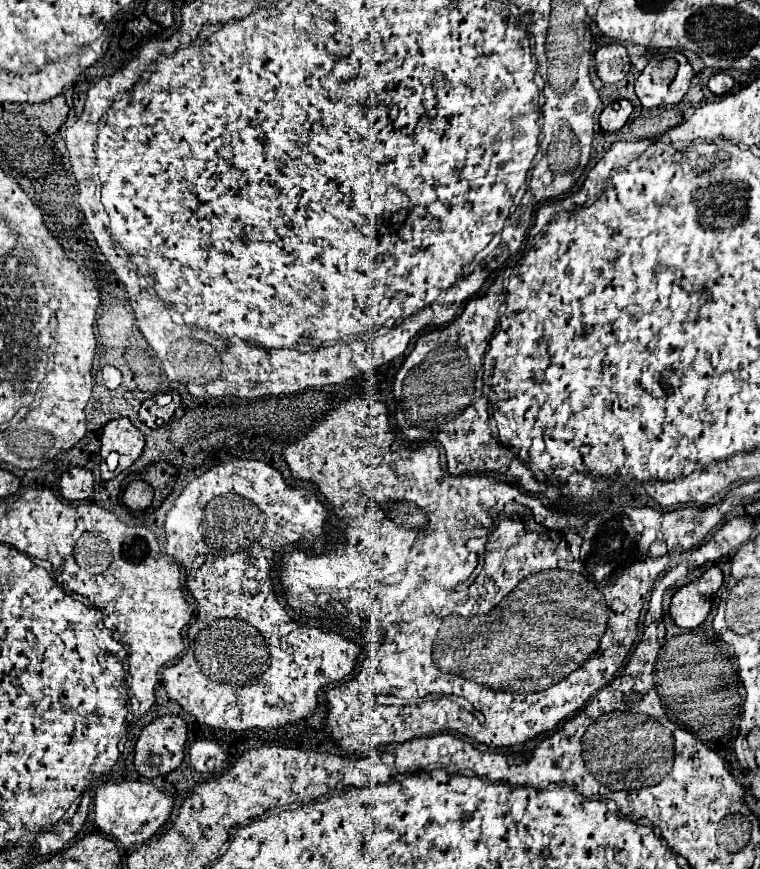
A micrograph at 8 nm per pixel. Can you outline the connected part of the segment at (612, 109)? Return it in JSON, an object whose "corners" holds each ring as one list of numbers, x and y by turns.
{"corners":[[614,101,610,105,604,107,604,111,600,113,600,127,604,131,618,131,620,127,626,125,626,121,630,119,632,113,632,103,630,101]]}

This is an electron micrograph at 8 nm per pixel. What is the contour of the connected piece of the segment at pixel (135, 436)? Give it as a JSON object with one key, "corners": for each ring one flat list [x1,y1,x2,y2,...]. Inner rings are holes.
{"corners":[[130,419,108,421,102,429,100,441,102,441,102,447,100,447,102,467,104,467,104,459,108,457,110,451,120,453,120,465,118,465,116,473,130,467,144,449,144,435,130,423]]}

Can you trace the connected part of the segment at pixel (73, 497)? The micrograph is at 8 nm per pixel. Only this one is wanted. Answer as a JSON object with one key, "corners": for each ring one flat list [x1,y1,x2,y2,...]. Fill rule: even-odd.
{"corners":[[72,467,62,475,60,481,62,495,70,501,82,501,92,495,94,489,94,475,88,469,82,467]]}

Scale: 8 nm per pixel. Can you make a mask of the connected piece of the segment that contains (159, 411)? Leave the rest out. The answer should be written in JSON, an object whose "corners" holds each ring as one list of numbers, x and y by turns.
{"corners":[[172,391,172,403,166,407,158,407,156,397,150,397,150,399,142,401,142,405,140,405,140,421,152,429,162,427,170,421,170,417,178,409,178,405,180,405,180,395,176,391]]}

